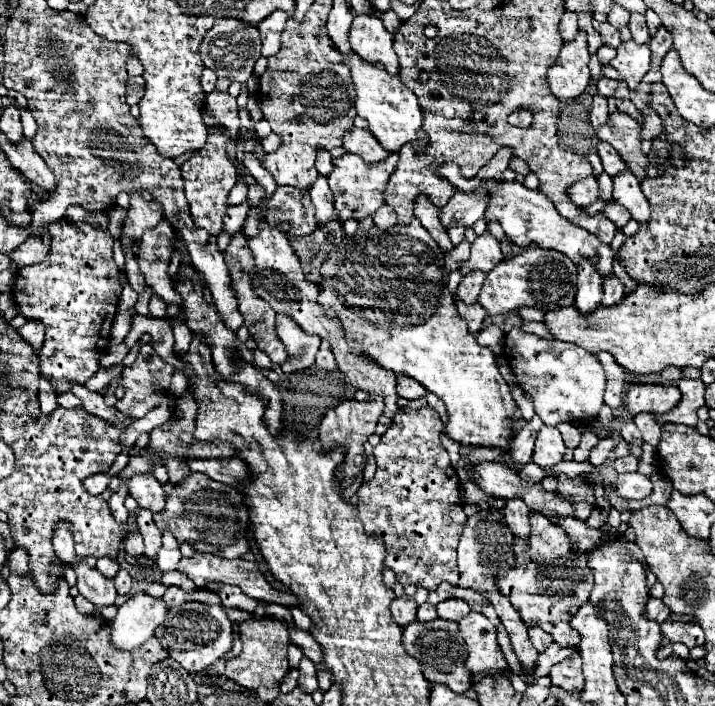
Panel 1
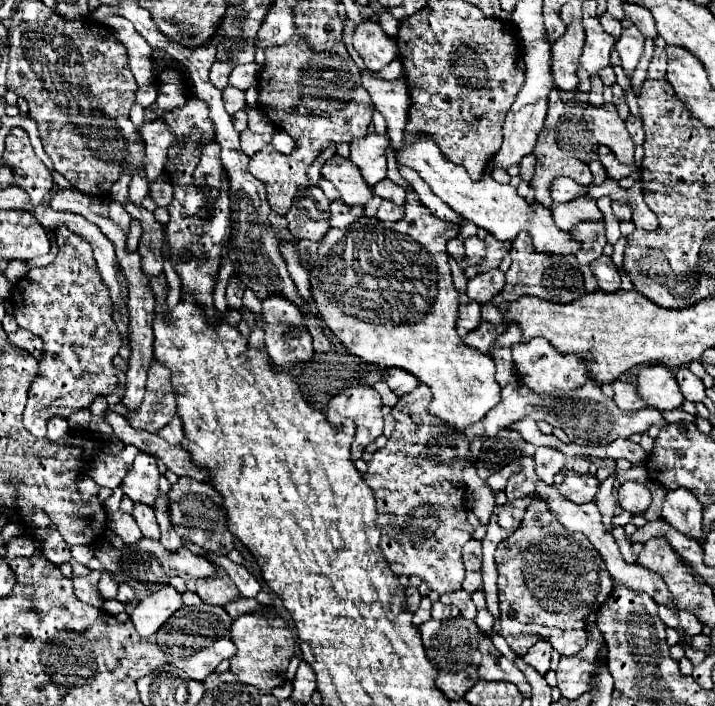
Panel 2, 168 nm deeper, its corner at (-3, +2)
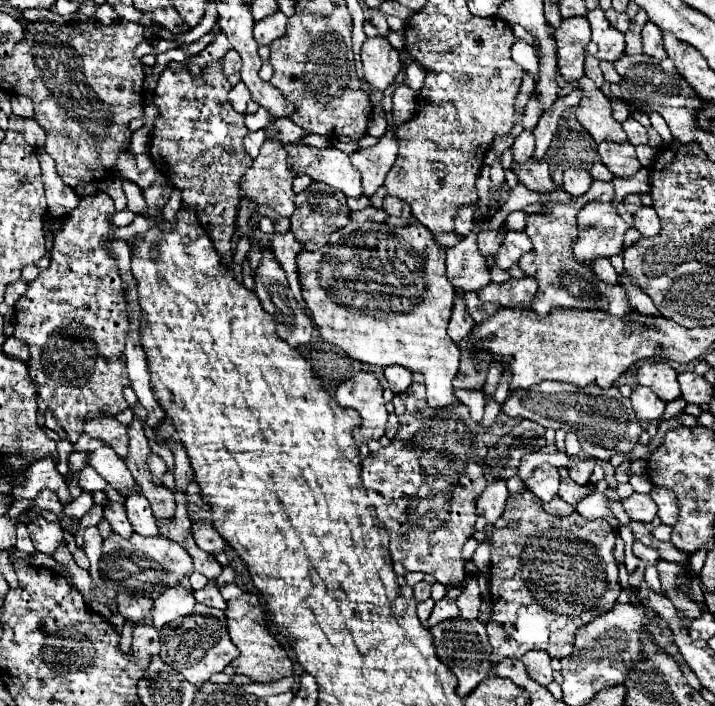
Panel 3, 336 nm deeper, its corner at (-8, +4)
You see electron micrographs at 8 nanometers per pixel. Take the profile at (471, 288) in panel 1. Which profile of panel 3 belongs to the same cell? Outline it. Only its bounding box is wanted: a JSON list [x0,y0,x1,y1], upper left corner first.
[480,278,538,308]

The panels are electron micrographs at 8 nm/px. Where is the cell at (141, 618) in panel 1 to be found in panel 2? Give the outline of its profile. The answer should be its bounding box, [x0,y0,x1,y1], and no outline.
[131,586,181,638]

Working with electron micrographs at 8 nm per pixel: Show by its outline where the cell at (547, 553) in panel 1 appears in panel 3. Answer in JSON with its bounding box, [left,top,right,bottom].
[486,490,620,664]

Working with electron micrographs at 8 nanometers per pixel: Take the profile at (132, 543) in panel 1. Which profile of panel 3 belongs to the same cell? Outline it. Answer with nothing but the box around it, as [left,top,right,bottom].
[104,502,134,538]

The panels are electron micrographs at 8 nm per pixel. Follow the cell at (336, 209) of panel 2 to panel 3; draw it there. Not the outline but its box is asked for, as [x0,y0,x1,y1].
[350,208,388,222]

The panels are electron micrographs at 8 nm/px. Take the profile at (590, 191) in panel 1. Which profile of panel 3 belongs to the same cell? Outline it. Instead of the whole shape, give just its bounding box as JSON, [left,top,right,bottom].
[510,158,556,192]

